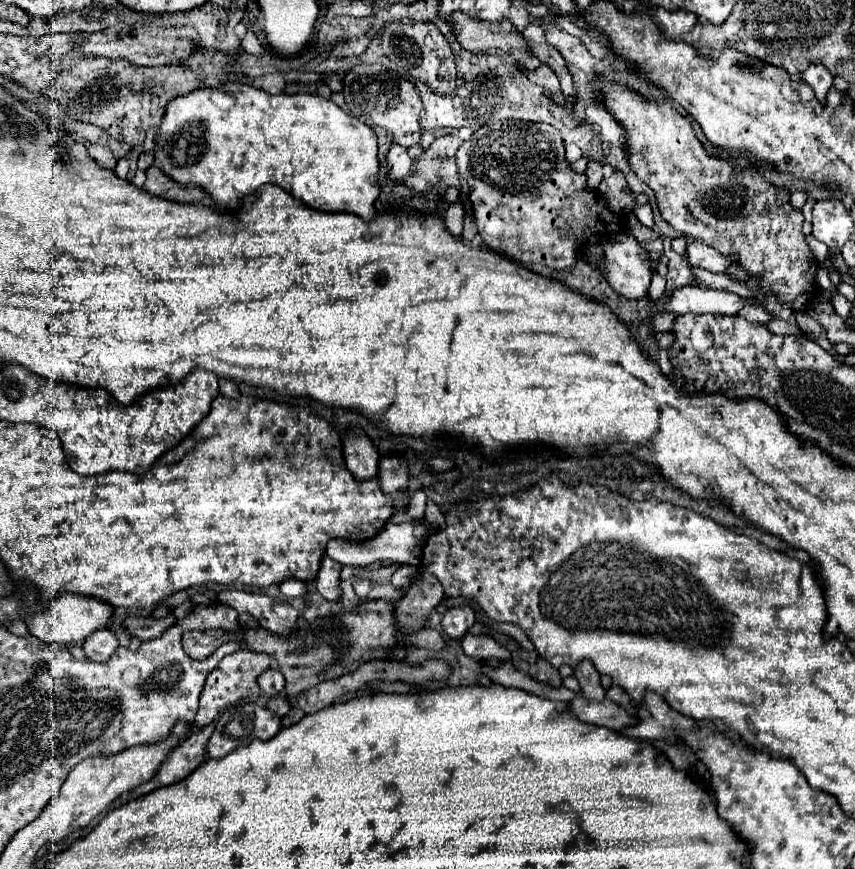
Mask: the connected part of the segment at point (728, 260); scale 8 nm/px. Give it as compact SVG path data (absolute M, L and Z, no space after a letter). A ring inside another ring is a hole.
M692 241L688 245L688 263L714 271L714 273L724 273L730 265L736 263L734 255L722 255L720 251L712 249L710 245L702 241Z

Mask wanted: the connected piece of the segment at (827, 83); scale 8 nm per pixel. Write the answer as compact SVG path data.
M810 65L810 69L804 71L802 79L804 79L806 85L812 87L816 99L818 99L822 105L826 105L826 93L830 91L830 87L832 87L832 83L834 83L834 77L832 77L830 73L826 73L826 69L822 69L820 65Z

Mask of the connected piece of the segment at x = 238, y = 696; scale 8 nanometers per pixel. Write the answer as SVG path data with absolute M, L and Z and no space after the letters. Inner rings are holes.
M238 649L230 655L226 655L218 667L214 669L214 673L210 673L210 677L206 679L206 685L202 689L202 695L200 695L200 709L198 709L198 715L196 715L196 725L198 727L206 727L210 725L216 715L226 709L228 705L234 705L242 699L260 699L262 697L262 691L258 687L258 677L268 671L270 667L270 657L264 653L254 653L254 651L248 651L248 649Z

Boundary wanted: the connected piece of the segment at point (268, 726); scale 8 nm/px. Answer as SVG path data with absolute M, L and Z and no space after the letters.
M244 703L226 709L208 741L208 757L220 759L230 751L250 745L254 739L270 739L280 731L280 717L260 703Z

